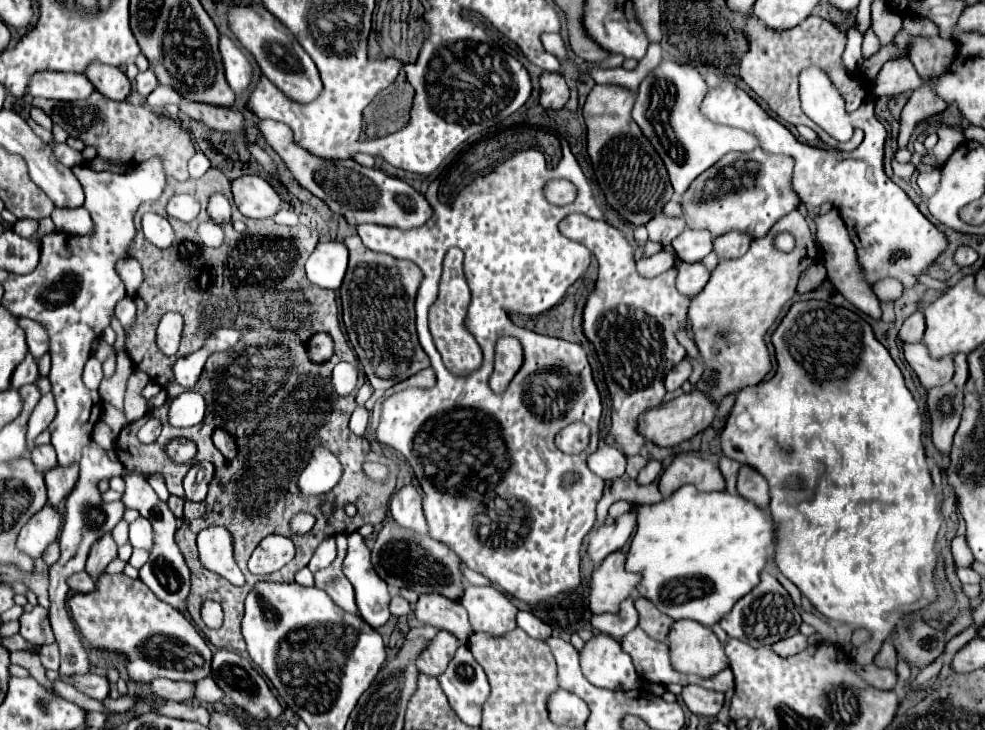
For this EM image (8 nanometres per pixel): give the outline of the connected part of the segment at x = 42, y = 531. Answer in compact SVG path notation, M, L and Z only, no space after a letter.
M46 505L38 511L20 531L18 535L18 549L32 557L32 561L40 559L44 549L58 537L60 531L60 513Z

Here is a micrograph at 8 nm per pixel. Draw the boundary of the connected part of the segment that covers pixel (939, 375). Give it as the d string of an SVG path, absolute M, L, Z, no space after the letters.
M904 343L904 355L924 389L944 385L954 375L954 355L932 359L924 343Z

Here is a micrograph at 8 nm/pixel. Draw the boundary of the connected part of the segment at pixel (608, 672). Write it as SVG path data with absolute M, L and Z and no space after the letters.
M596 633L580 653L580 665L584 677L604 689L630 691L642 687L642 679L636 675L632 657L622 651L620 643L610 635Z

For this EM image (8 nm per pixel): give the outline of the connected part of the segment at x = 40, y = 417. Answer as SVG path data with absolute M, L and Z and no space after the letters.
M48 393L48 395L44 395L44 397L40 399L40 403L36 405L36 409L34 409L34 413L32 413L30 421L28 421L28 445L30 445L30 449L34 447L34 439L36 439L42 431L48 429L48 425L50 425L52 419L54 419L54 413L56 413L54 397L52 397L52 393Z

